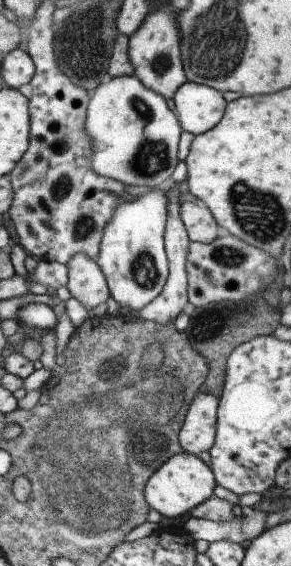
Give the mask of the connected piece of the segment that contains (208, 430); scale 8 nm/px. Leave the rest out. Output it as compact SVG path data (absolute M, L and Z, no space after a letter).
M201 393L190 402L181 434L182 447L192 455L208 451L215 438L215 395Z

